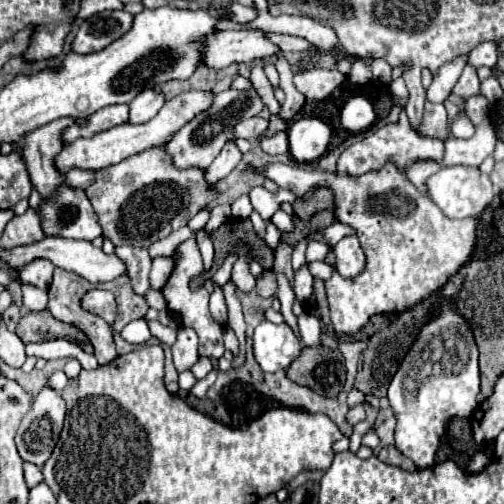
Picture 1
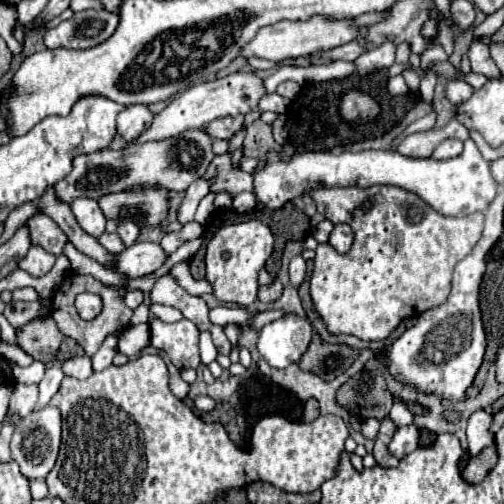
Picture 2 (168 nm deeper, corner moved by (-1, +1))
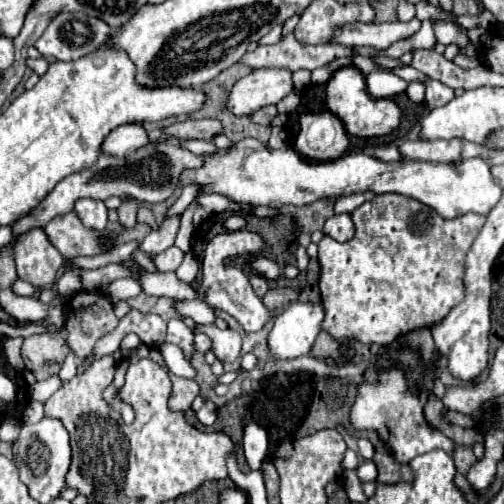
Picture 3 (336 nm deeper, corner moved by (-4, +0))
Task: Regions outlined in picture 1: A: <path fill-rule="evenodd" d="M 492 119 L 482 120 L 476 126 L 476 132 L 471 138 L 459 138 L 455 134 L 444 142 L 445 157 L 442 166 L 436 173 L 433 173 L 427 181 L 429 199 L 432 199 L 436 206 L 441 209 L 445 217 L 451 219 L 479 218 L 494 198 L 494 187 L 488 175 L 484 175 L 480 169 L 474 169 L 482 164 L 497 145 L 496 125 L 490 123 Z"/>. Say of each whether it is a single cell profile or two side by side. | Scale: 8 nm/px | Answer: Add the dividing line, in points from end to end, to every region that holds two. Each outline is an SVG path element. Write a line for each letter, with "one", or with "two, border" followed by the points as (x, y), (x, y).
A: two, border (442, 166), (463, 164), (473, 167)

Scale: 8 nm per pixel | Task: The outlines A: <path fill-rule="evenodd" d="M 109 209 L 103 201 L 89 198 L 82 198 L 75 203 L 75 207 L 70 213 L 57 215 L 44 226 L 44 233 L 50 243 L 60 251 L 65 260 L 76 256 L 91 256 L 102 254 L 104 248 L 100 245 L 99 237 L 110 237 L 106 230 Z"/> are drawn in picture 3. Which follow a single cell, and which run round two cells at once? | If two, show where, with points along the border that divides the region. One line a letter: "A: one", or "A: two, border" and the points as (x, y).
A: two, border (74, 210), (76, 216), (88, 228), (105, 230)

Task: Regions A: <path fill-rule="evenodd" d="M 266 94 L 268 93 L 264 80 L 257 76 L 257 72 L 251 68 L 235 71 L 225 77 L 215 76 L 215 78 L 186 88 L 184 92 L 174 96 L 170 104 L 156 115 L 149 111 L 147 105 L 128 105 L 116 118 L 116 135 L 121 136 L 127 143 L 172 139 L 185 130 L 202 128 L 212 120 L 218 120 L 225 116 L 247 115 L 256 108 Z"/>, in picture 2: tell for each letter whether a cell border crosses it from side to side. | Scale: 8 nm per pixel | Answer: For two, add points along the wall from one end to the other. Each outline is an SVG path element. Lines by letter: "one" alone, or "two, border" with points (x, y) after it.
A: two, border (154, 115), (149, 126), (134, 142)

